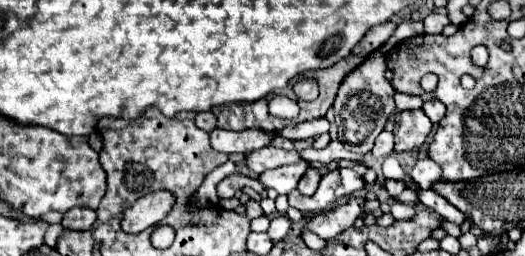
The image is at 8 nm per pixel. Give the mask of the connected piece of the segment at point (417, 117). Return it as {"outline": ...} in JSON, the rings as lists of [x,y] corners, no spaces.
{"outline":[[[422,109],[418,111],[400,111],[396,115],[394,137],[396,151],[412,151],[418,149],[432,131],[432,121],[426,117]]]}

